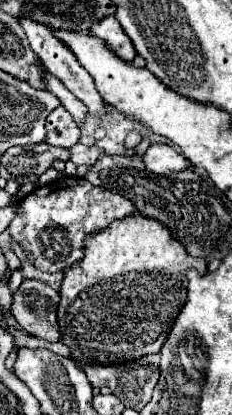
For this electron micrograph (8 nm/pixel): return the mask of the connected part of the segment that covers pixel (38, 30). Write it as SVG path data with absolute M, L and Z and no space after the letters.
M20 17L20 25L22 25L22 29L24 29L24 33L26 33L28 41L30 41L32 51L42 59L42 63L46 65L46 69L48 69L54 77L58 77L58 79L66 85L66 89L72 91L72 93L88 107L90 115L104 115L104 113L106 113L106 105L104 105L104 101L100 99L100 95L98 95L98 91L96 91L96 87L94 87L92 77L80 67L80 63L78 63L76 57L70 53L70 49L68 49L60 39L56 39L56 37L52 35L50 27L46 27L46 25L42 25L42 23L36 23L36 21L32 21L32 19L26 19L26 17Z

